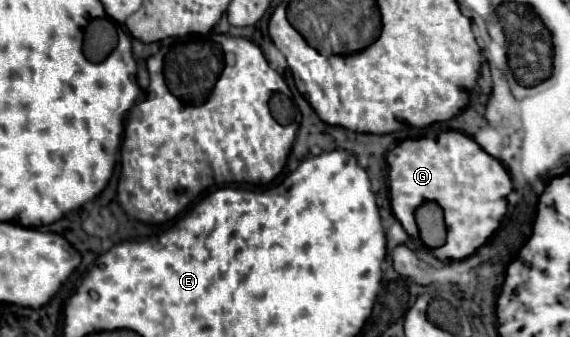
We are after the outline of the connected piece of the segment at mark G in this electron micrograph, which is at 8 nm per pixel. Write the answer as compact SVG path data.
M444 131L438 137L422 137L422 139L406 139L400 145L396 145L386 155L388 163L388 189L390 189L390 207L396 219L402 223L404 231L416 239L418 229L412 217L412 209L416 209L424 201L436 201L444 209L444 219L448 227L446 243L432 253L438 259L466 259L470 257L480 245L486 243L486 239L498 229L506 209L508 209L508 193L512 191L512 181L508 171L502 167L498 159L488 155L472 137L460 133L460 131Z

